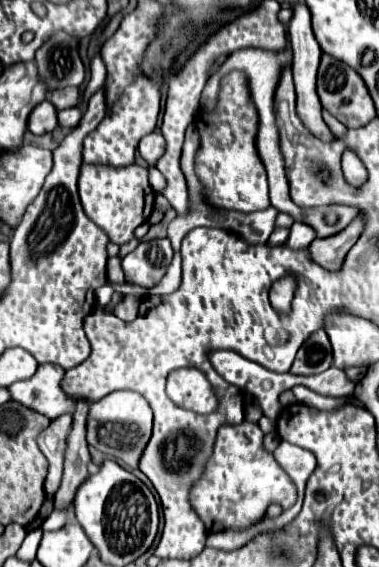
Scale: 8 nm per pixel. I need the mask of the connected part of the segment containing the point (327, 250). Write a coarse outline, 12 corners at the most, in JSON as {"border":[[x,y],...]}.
{"border":[[359,215],[343,233],[315,239],[309,247],[317,265],[337,271],[347,249],[363,231]]}

